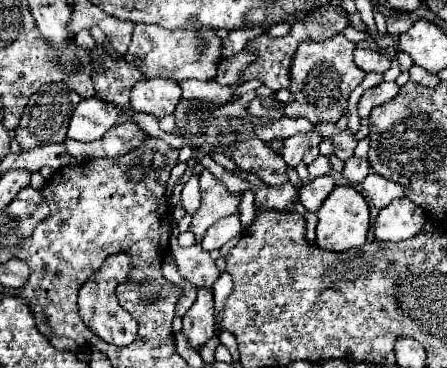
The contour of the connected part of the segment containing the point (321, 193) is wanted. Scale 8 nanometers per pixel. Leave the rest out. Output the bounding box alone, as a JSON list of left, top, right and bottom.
[301,175,335,213]

